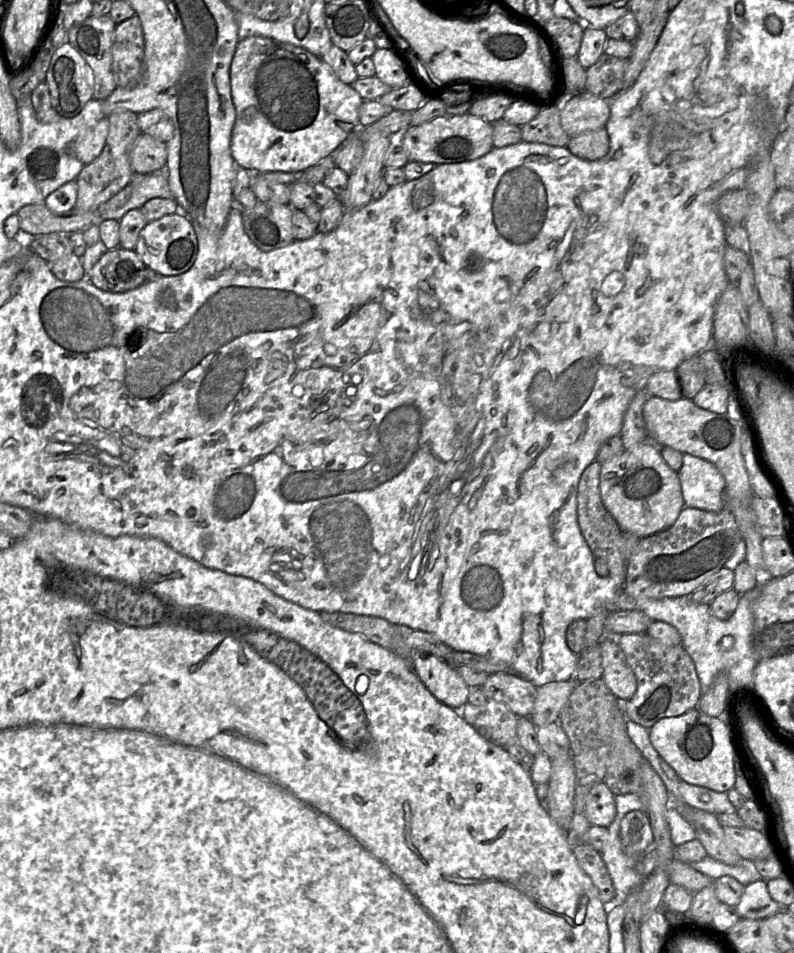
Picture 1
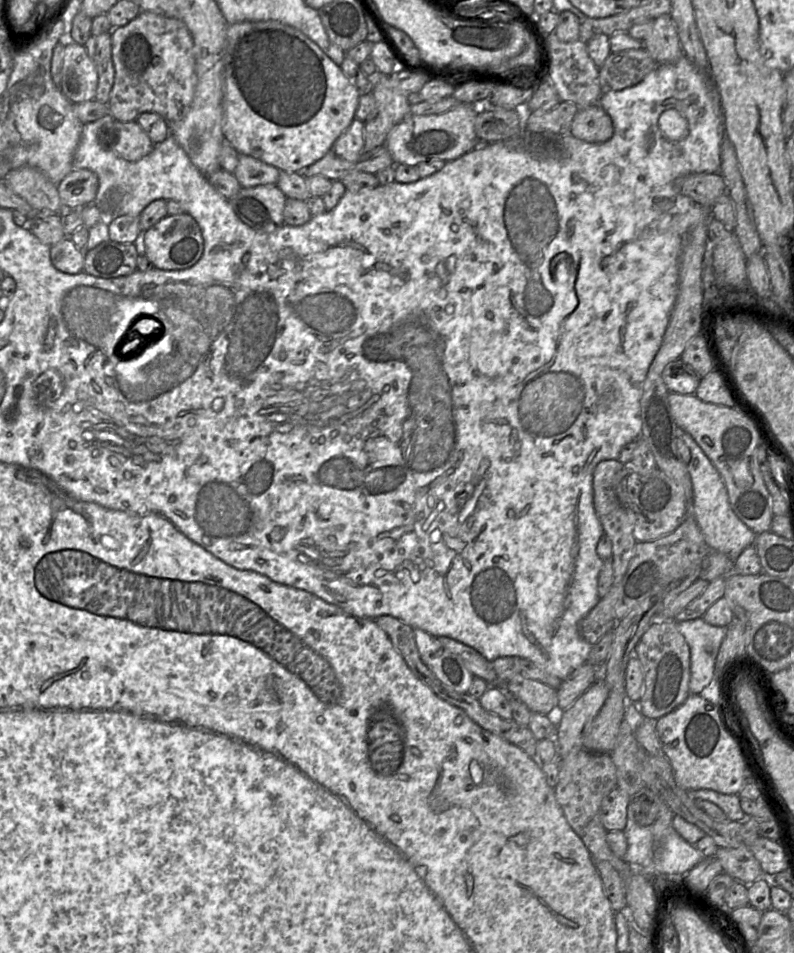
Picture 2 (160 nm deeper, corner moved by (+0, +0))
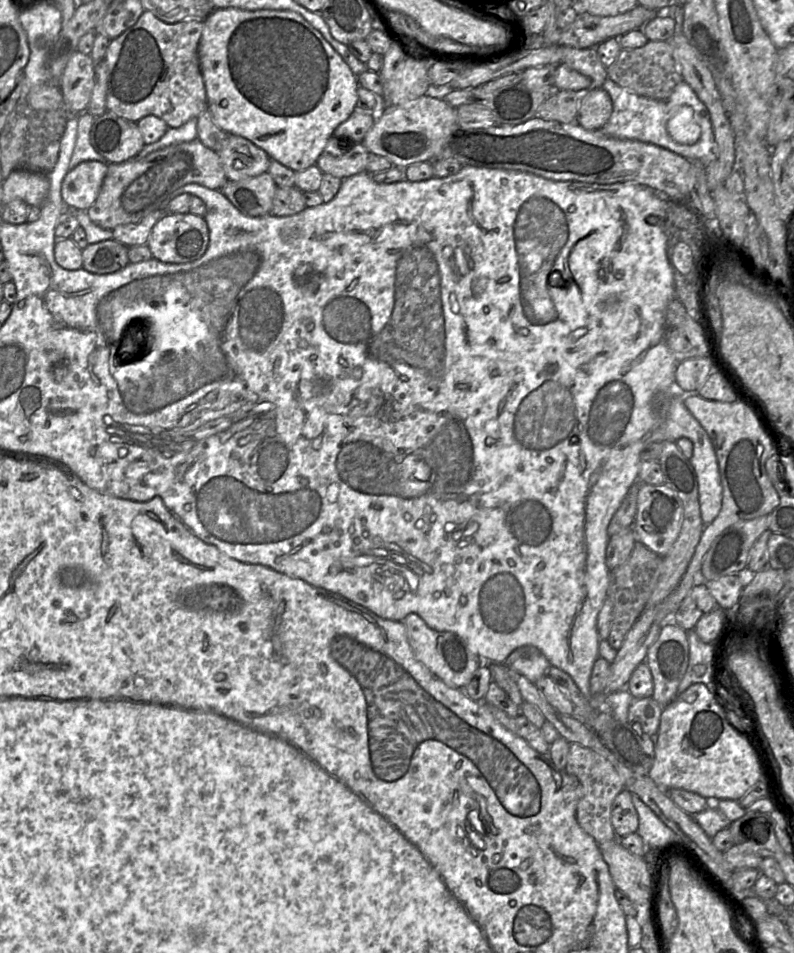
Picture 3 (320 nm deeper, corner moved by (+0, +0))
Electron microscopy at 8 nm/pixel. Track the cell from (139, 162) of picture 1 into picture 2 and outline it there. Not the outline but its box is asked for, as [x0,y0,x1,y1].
[98,115,154,162]

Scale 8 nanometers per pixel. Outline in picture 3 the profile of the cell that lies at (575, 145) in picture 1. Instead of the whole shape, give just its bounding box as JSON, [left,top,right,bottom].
[575,88,613,131]

